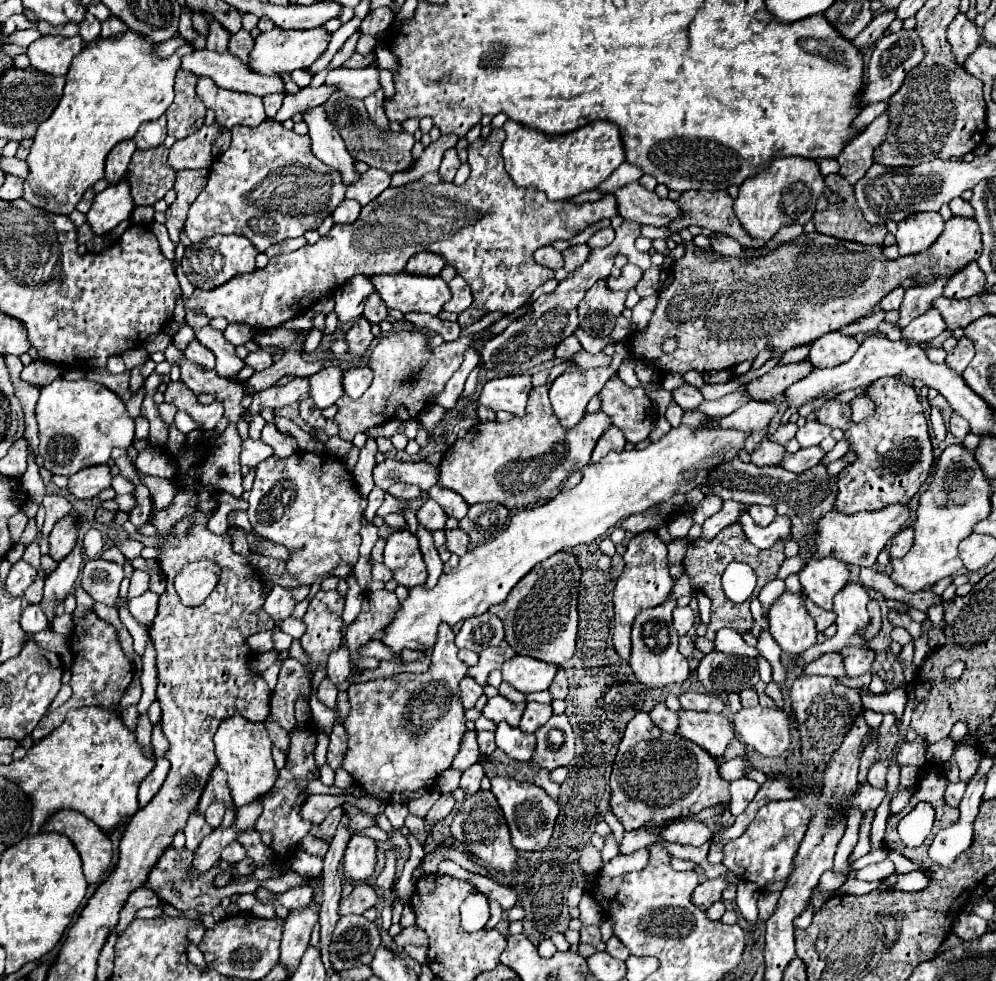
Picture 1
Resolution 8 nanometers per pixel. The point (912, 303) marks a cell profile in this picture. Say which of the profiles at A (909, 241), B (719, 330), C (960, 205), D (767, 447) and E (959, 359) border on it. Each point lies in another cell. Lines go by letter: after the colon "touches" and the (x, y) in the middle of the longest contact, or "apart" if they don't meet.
A: apart
B: touches (926, 283)
C: apart
D: apart
E: apart

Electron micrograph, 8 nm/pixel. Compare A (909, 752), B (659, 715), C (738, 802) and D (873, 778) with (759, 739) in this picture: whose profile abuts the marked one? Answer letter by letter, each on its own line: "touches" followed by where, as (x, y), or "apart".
A: apart
B: apart
C: apart
D: apart

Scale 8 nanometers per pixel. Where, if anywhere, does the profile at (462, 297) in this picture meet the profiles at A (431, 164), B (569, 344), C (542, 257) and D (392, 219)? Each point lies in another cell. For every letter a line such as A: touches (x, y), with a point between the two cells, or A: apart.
A: apart
B: apart
C: apart
D: touches (470, 292)

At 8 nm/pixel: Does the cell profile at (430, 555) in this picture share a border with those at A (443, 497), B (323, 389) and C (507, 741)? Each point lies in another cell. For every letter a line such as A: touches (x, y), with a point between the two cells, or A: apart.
A: apart
B: apart
C: apart

